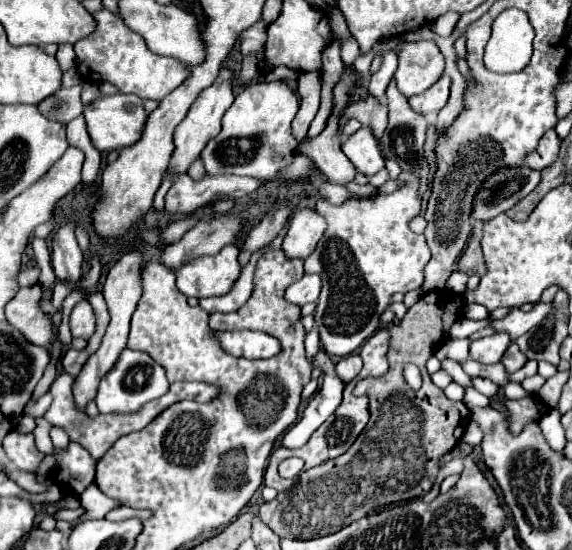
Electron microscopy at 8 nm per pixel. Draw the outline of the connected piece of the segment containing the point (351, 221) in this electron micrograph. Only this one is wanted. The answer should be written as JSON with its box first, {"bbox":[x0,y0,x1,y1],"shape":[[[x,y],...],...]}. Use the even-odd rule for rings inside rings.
{"bbox":[304,172,430,354],"shape":[[[402,172],[398,180],[402,186],[392,194],[350,198],[338,206],[326,198],[316,202],[316,210],[326,218],[328,228],[314,254],[304,260],[304,270],[322,278],[322,292],[314,312],[320,344],[350,344],[352,354],[378,330],[380,314],[386,310],[392,294],[406,294],[422,286],[430,248],[424,236],[408,228],[408,222],[420,214],[420,178],[414,172]]]}

